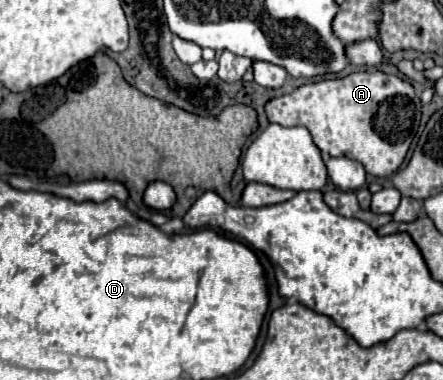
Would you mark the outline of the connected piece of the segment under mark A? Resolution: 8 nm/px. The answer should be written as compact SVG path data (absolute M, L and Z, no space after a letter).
M375 69L375 71L355 71L345 77L323 79L323 81L301 85L293 93L267 101L265 113L271 123L279 123L283 127L293 127L293 125L307 127L309 133L313 135L313 143L323 153L329 153L333 157L341 157L341 155L353 157L355 161L363 163L367 173L377 175L377 177L387 177L387 175L393 175L401 167L411 147L413 135L421 119L421 101L409 81Z

